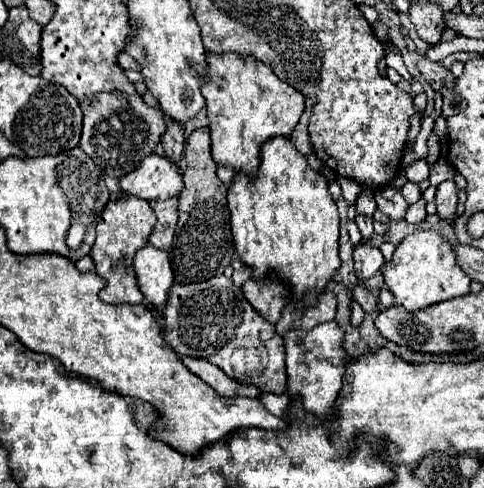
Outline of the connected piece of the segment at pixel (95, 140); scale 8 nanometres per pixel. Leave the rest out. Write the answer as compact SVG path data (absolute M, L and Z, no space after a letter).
M98 94L96 98L82 102L82 112L84 128L80 148L96 162L96 166L100 166L106 176L114 178L122 178L124 174L136 170L136 166L140 166L140 162L154 152L166 130L164 114L158 108L146 106L140 94Z

